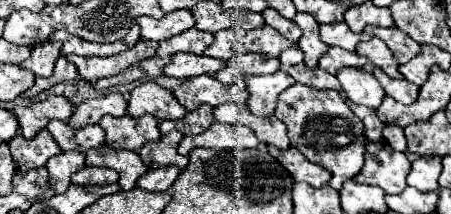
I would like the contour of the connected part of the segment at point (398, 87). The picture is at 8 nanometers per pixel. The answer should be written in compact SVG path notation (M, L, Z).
M374 68L372 74L374 74L374 78L382 84L384 92L386 92L388 96L392 96L396 102L412 104L412 102L418 98L420 88L414 86L412 82L406 82L406 80L394 80L394 78L386 76L384 70L378 70L378 68Z

